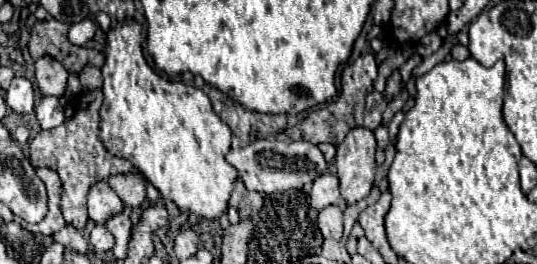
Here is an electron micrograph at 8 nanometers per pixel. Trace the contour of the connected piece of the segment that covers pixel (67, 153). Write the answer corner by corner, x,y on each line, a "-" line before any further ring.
82,91
68,99
64,107
64,123
40,131
32,141
30,141
30,163
32,165
42,165
48,169
58,171
62,179
62,215
66,223
74,225
76,229
84,229
88,223
88,211
86,211
86,195
88,189
98,183
98,181
108,181
112,175
120,173
136,173
134,165
126,159
120,159
112,153
106,151
106,147
100,141
100,129
98,129
98,111
102,105
102,91

